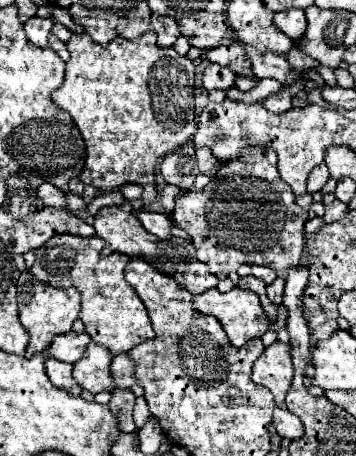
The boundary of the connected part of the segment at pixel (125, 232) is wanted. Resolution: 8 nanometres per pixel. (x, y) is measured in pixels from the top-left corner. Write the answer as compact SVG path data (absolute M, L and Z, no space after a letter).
M102 208L96 212L94 216L94 230L96 236L100 236L104 240L104 248L100 250L100 256L108 256L112 252L120 252L126 256L136 256L142 260L148 260L150 264L154 264L156 268L160 268L164 274L172 276L178 280L178 284L188 290L190 294L202 294L208 288L214 288L218 284L218 278L214 274L208 272L208 266L198 262L192 256L194 246L186 244L186 240L182 238L172 238L168 240L168 244L164 244L162 240L156 240L156 236L148 236L148 232L144 232L144 226L140 224L140 220L136 218L134 212L126 212L126 214L102 214Z

